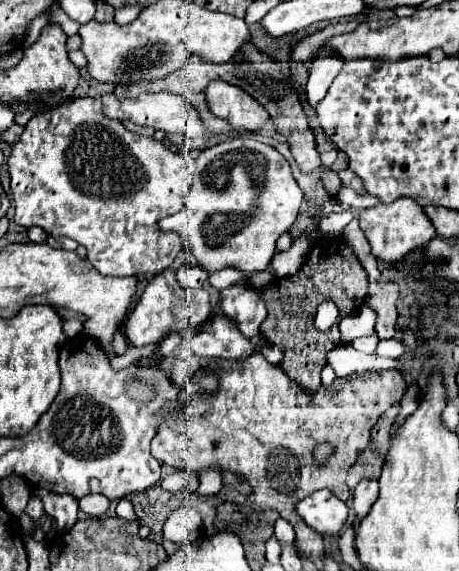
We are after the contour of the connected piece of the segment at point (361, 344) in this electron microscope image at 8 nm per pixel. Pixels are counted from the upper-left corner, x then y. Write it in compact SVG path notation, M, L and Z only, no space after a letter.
M372 334L372 336L362 336L362 338L354 340L354 344L352 344L352 346L354 346L356 350L360 350L360 352L366 352L366 354L372 354L372 352L376 350L378 342L380 342L378 334Z

